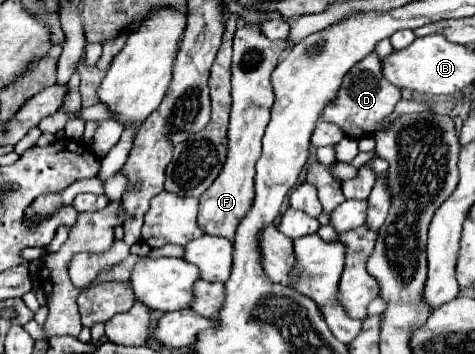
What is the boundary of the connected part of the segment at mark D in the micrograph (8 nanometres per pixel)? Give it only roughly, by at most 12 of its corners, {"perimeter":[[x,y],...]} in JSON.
{"perimeter":[[369,54],[349,70],[323,120],[371,136],[401,100]]}

